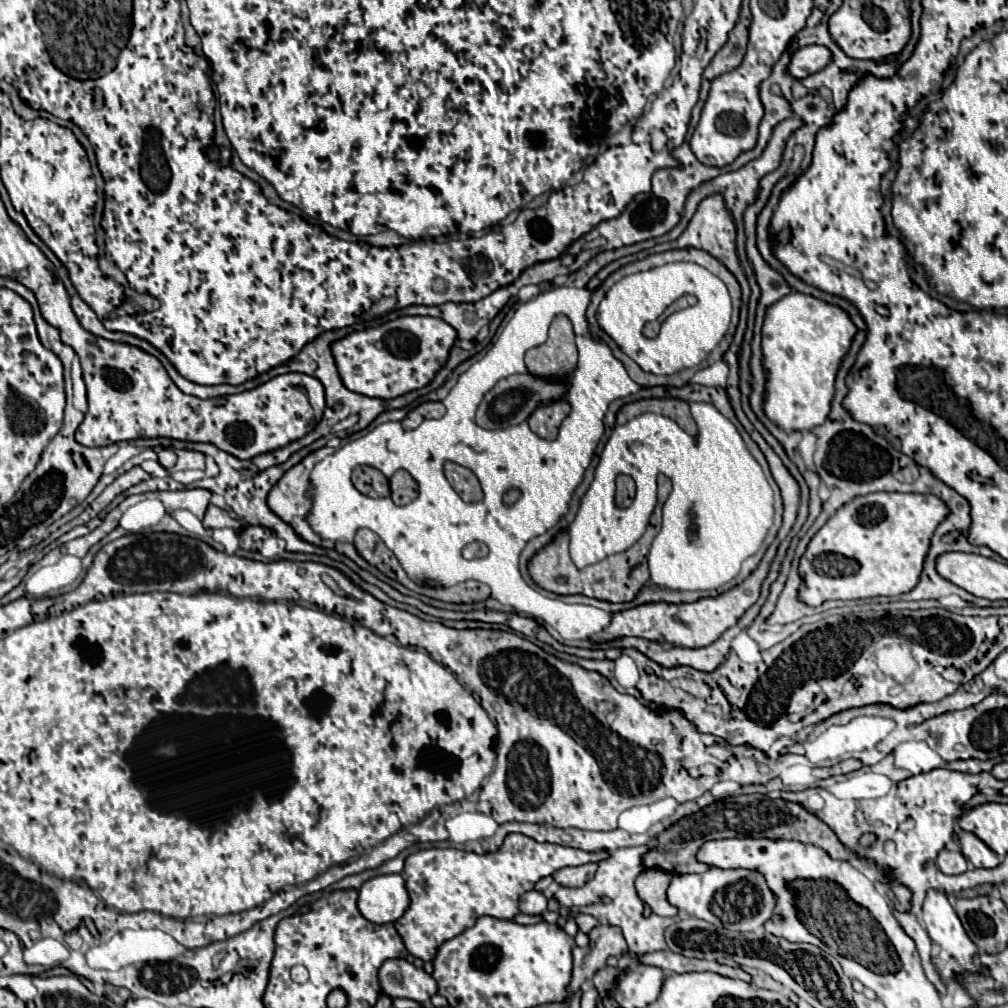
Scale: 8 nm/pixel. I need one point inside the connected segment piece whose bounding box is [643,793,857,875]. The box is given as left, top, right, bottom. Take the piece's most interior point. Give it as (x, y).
(756, 815)

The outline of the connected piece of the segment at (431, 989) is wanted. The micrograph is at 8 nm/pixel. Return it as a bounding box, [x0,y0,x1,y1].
[379,959,437,1003]

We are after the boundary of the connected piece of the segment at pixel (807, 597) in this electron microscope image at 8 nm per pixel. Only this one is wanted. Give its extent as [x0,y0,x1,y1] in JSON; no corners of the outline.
[797,493,947,605]

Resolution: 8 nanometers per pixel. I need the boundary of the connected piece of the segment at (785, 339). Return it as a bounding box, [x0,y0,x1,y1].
[761,293,855,431]

